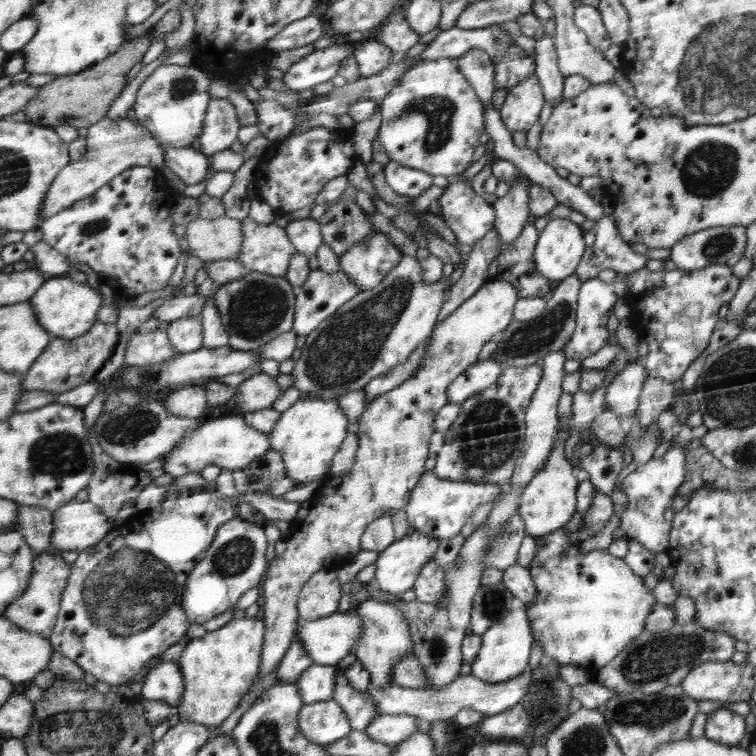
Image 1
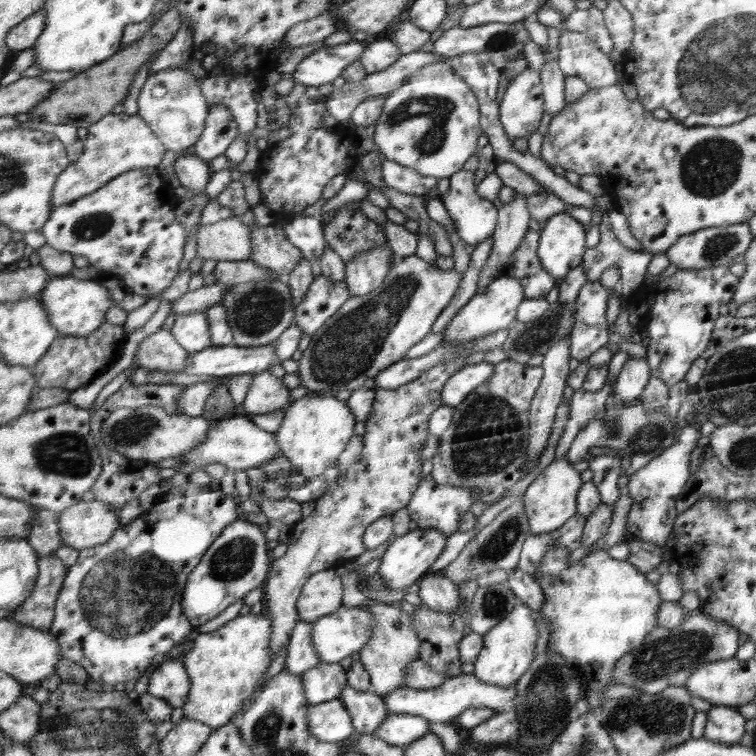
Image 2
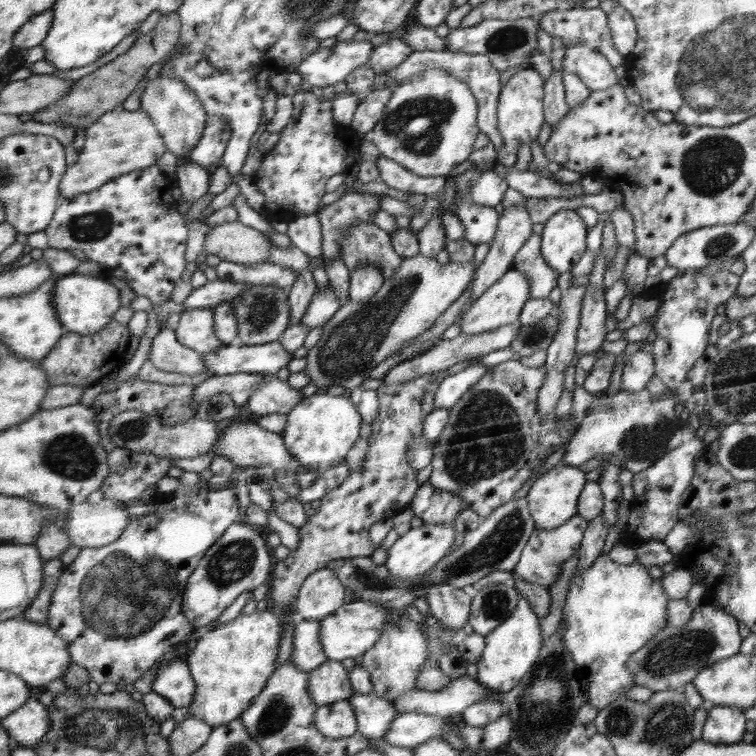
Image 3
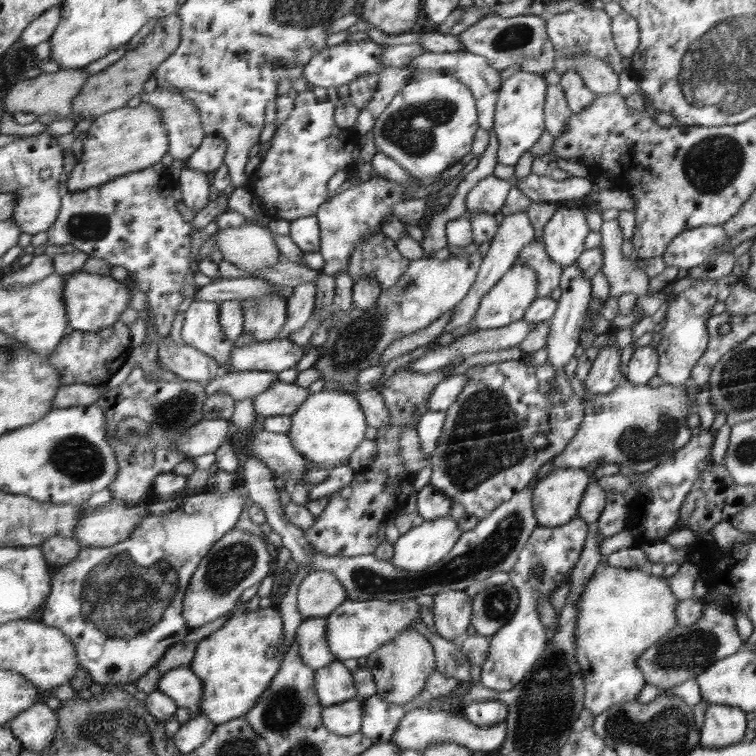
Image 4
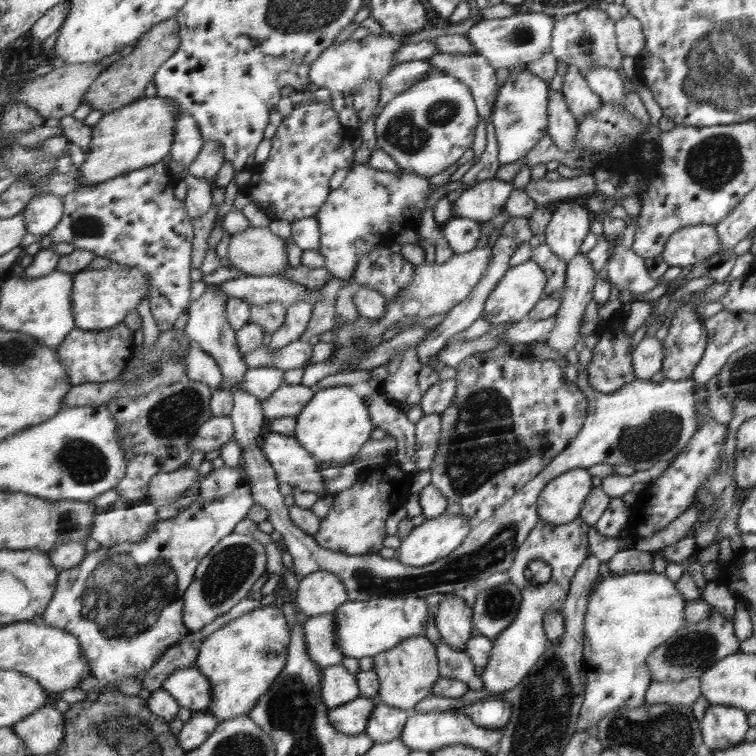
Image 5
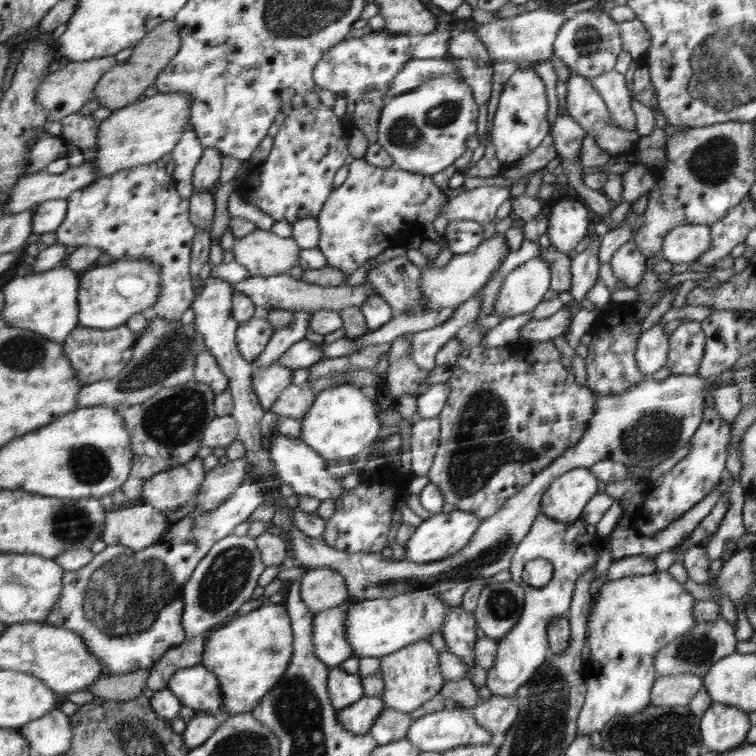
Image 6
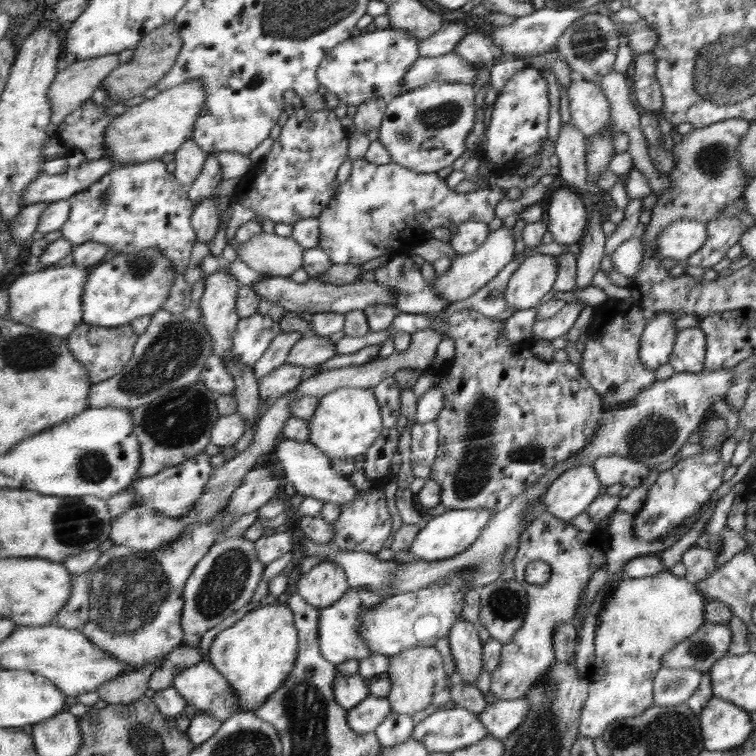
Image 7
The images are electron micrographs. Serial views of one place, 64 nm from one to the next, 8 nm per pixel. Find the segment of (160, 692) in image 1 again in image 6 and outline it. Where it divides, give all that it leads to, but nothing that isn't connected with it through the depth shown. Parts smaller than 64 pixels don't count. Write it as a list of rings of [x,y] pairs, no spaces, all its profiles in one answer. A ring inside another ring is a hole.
[[[202,663],[177,670],[168,680],[166,688],[180,698],[182,706],[189,706],[197,713],[214,716],[224,712],[224,692],[215,672]]]

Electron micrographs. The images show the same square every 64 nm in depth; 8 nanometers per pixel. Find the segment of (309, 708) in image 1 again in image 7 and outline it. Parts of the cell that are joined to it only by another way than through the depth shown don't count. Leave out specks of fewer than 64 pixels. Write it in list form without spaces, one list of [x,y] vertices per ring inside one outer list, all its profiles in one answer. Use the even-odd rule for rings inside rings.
[[[370,695],[356,707],[346,709],[346,721],[356,734],[374,733],[390,712],[393,710],[387,698]]]

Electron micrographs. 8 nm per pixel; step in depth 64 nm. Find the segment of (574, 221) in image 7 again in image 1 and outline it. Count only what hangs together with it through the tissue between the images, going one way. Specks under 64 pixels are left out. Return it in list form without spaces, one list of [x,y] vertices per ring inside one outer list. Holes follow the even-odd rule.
[[[555,218],[541,222],[539,238],[534,250],[536,271],[550,279],[554,285],[562,279],[569,278],[580,266],[580,258],[585,254],[584,232],[574,221],[567,218]]]

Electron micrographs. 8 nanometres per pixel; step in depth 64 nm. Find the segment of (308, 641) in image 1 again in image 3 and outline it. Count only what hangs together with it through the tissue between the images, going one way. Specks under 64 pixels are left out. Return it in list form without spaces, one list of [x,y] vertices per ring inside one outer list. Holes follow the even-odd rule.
[[[356,600],[342,604],[332,615],[321,619],[322,648],[325,649],[328,660],[342,661],[345,658],[354,658],[364,655],[372,648],[377,640],[386,632],[386,626],[405,616],[405,607],[402,609],[382,607],[372,601]]]

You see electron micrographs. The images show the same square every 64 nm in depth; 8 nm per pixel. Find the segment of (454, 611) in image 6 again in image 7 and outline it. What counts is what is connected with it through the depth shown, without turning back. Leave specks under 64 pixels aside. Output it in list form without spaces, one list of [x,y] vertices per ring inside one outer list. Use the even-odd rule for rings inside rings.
[[[461,616],[453,624],[452,634],[447,636],[453,658],[458,668],[456,681],[462,684],[472,684],[476,687],[476,680],[482,672],[482,640],[478,637],[477,626],[464,620]]]

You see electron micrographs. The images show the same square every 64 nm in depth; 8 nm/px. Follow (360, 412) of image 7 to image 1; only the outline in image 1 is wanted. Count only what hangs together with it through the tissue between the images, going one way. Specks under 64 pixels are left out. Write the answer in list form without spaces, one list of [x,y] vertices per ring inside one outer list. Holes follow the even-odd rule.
[[[298,399],[290,408],[280,414],[275,428],[268,434],[272,441],[272,447],[281,454],[285,465],[286,475],[296,479],[297,486],[307,485],[316,481],[318,476],[328,474],[328,464],[336,456],[338,448],[342,446],[344,438],[348,436],[349,417],[345,415],[345,409],[342,409],[335,400],[320,399]]]

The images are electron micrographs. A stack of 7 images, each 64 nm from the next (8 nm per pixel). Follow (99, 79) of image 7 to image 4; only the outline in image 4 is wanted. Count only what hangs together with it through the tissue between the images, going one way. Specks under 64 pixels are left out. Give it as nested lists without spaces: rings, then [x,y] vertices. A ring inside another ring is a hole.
[[[62,67],[54,73],[42,73],[34,78],[26,78],[16,83],[6,94],[6,112],[35,112],[37,115],[54,114],[66,118],[73,112],[73,100],[89,80],[89,74],[84,67]]]

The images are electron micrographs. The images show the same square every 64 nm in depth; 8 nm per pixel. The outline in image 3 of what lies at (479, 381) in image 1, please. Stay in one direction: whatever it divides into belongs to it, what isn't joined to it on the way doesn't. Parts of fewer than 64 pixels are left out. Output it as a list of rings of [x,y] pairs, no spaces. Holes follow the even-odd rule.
[[[481,363],[470,365],[462,372],[448,375],[442,380],[441,386],[438,387],[438,392],[435,398],[436,408],[452,408],[460,397],[478,382],[482,376],[485,376],[487,367]]]

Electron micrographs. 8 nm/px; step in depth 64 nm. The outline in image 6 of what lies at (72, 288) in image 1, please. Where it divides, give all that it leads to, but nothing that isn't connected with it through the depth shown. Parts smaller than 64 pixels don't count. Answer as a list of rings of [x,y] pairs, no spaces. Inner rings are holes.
[[[146,257],[138,259],[116,259],[108,265],[95,265],[81,273],[80,324],[85,328],[110,329],[126,325],[135,314],[149,312],[161,296],[162,277],[160,265],[152,264]]]

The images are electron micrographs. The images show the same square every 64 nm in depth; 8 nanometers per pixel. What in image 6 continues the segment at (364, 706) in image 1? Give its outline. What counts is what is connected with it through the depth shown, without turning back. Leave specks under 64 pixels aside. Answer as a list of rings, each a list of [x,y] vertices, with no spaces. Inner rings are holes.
[[[386,707],[372,724],[369,733],[379,745],[390,744],[396,740],[406,739],[412,720],[410,713]]]

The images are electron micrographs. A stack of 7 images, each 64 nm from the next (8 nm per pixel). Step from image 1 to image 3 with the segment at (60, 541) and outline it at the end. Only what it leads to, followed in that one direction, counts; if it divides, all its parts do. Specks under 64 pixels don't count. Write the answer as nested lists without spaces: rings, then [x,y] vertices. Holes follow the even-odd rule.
[[[105,498],[98,504],[84,502],[70,507],[62,532],[81,549],[106,546],[118,540],[130,524],[126,505]]]

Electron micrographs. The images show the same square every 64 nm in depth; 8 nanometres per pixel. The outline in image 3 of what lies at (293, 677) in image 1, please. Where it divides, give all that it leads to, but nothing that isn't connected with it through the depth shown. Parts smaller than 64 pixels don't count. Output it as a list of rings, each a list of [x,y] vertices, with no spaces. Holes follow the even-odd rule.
[[[318,619],[298,620],[293,632],[293,648],[290,659],[299,669],[313,671],[328,657],[322,648],[321,621]]]

